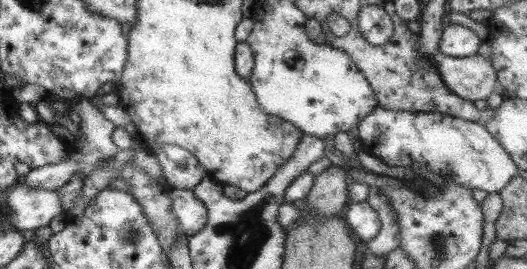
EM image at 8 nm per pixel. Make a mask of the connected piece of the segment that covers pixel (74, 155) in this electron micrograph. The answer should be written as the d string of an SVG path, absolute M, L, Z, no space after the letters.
M78 95L70 99L68 103L69 109L72 111L72 115L79 125L79 138L74 139L71 143L71 152L68 152L63 160L55 164L48 164L47 166L29 170L25 175L24 186L58 190L75 177L75 175L79 175L81 179L86 179L90 173L96 169L97 165L105 163L105 161L112 157L114 158L114 155L116 155L118 149L111 140L111 133L114 131L114 125L102 116L99 110L90 103L88 98Z

